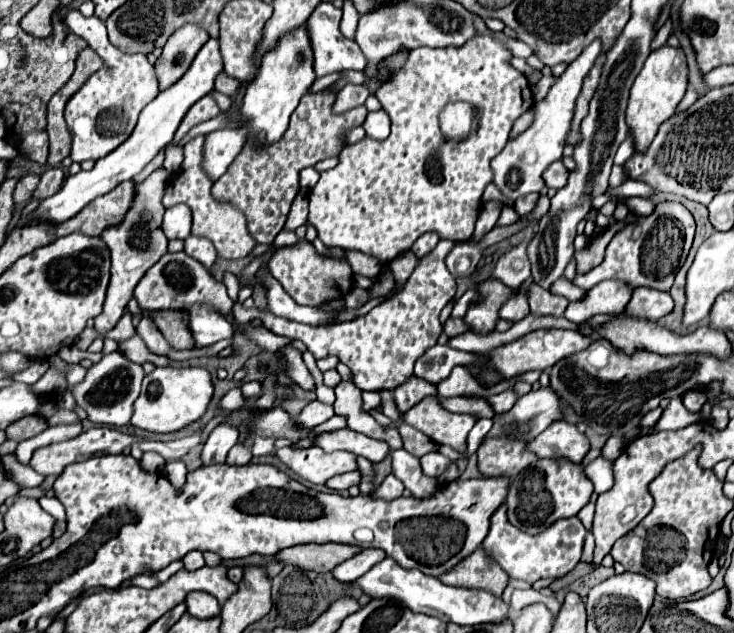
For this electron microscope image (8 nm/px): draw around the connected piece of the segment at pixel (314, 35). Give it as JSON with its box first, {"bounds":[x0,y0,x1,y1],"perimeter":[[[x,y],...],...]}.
{"bounds":[308,3,368,77],"perimeter":[[[320,3],[318,9],[314,9],[314,13],[308,19],[308,33],[310,33],[310,39],[312,39],[316,77],[324,77],[324,75],[328,75],[332,71],[344,71],[344,69],[362,71],[368,65],[368,61],[366,61],[364,53],[360,51],[360,47],[354,45],[352,39],[346,39],[340,33],[340,29],[338,29],[340,17],[342,17],[342,11],[336,9],[332,3]]]}

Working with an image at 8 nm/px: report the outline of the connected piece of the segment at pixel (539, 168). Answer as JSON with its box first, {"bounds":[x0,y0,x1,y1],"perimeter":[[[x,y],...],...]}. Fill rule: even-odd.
{"bounds":[492,41,600,201],"perimeter":[[[594,41],[592,45],[588,45],[582,55],[568,65],[568,69],[564,71],[564,75],[560,79],[556,79],[556,83],[552,85],[550,93],[546,95],[544,101],[536,103],[536,115],[534,115],[534,123],[530,129],[526,129],[522,135],[518,135],[514,141],[510,141],[500,153],[498,157],[492,159],[492,171],[494,171],[494,183],[496,187],[510,197],[512,201],[540,191],[544,187],[544,179],[542,173],[546,171],[546,167],[552,161],[558,161],[562,157],[562,149],[564,149],[564,139],[566,133],[570,131],[570,123],[572,123],[572,115],[574,115],[574,103],[576,97],[582,89],[582,81],[588,75],[590,67],[594,65],[596,57],[600,55],[600,41]]]}

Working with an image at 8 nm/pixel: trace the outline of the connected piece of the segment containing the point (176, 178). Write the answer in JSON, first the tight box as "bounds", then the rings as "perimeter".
{"bounds":[162,135,256,259],"perimeter":[[[201,135],[193,138],[184,146],[184,161],[179,173],[172,175],[172,179],[170,179],[168,187],[166,187],[166,193],[162,197],[164,199],[162,205],[166,209],[172,207],[172,205],[178,205],[178,203],[188,205],[190,211],[192,211],[192,235],[210,239],[222,259],[242,259],[242,257],[248,257],[254,251],[256,241],[254,241],[254,237],[248,231],[244,213],[240,209],[232,207],[232,205],[218,203],[212,197],[210,189],[212,189],[214,181],[206,175],[206,171],[201,166],[204,141],[205,135]]]}

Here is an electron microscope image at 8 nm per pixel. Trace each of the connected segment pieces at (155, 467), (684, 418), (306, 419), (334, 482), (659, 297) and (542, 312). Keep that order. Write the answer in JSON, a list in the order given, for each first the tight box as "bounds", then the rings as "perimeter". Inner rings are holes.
[{"bounds":[140,453,166,473],"perimeter":[[[144,453],[142,459],[140,459],[142,469],[144,469],[144,471],[150,471],[150,473],[154,473],[154,471],[162,471],[164,463],[166,463],[166,461],[164,461],[158,453]]]},{"bounds":[656,397,701,431],"perimeter":[[[676,397],[664,409],[664,413],[662,413],[662,417],[660,417],[658,425],[656,425],[656,431],[662,431],[662,429],[681,429],[701,419],[701,412],[691,413],[682,405],[682,399]]]},{"bounds":[294,401,334,429],"perimeter":[[[310,401],[310,403],[300,411],[300,415],[294,419],[294,423],[296,423],[296,427],[300,427],[300,429],[312,429],[312,427],[328,421],[332,415],[334,415],[332,405],[324,405],[324,403],[320,403],[320,401]]]},{"bounds":[326,471,360,491],"perimeter":[[[350,471],[344,475],[336,475],[330,481],[326,481],[326,487],[334,489],[334,491],[342,491],[342,489],[350,489],[352,485],[358,485],[360,481],[360,473],[358,471]]]},{"bounds":[624,287,674,321],"perimeter":[[[636,287],[632,301],[628,303],[624,313],[658,321],[660,317],[668,315],[672,311],[672,307],[674,307],[674,301],[672,301],[670,293],[656,291],[650,287]]]},{"bounds":[528,283,569,317],"perimeter":[[[536,283],[530,285],[528,289],[528,303],[530,303],[530,309],[536,317],[546,317],[546,315],[553,315],[555,317],[563,316],[564,304],[568,306],[569,301],[563,297],[552,294],[548,290],[538,287]]]}]

